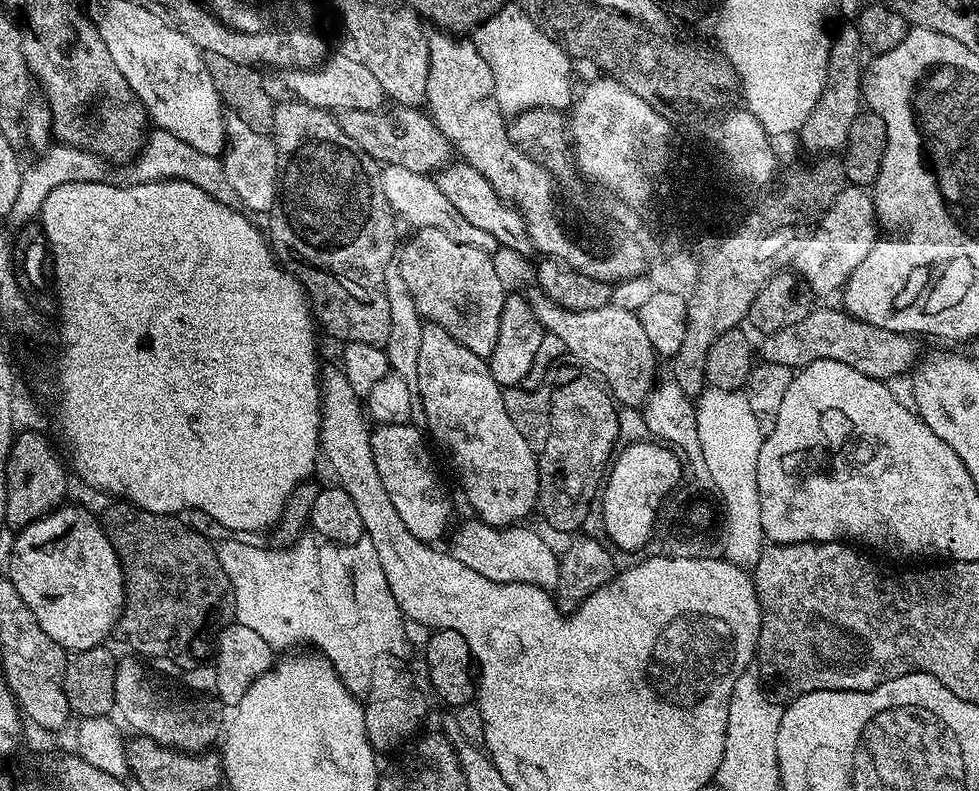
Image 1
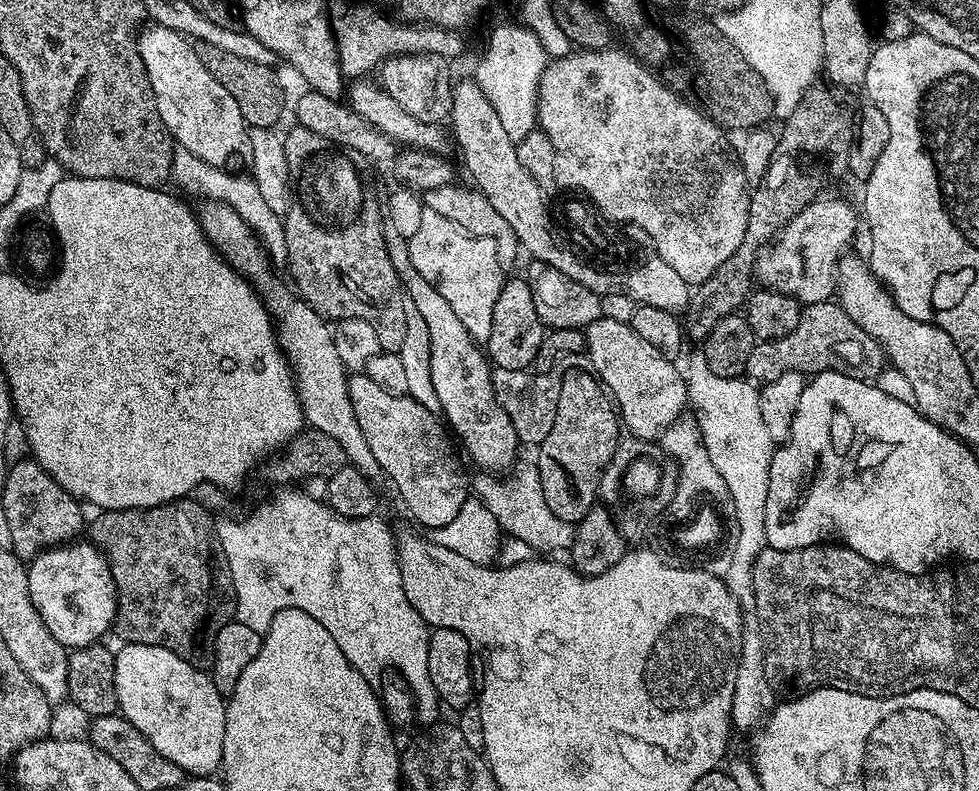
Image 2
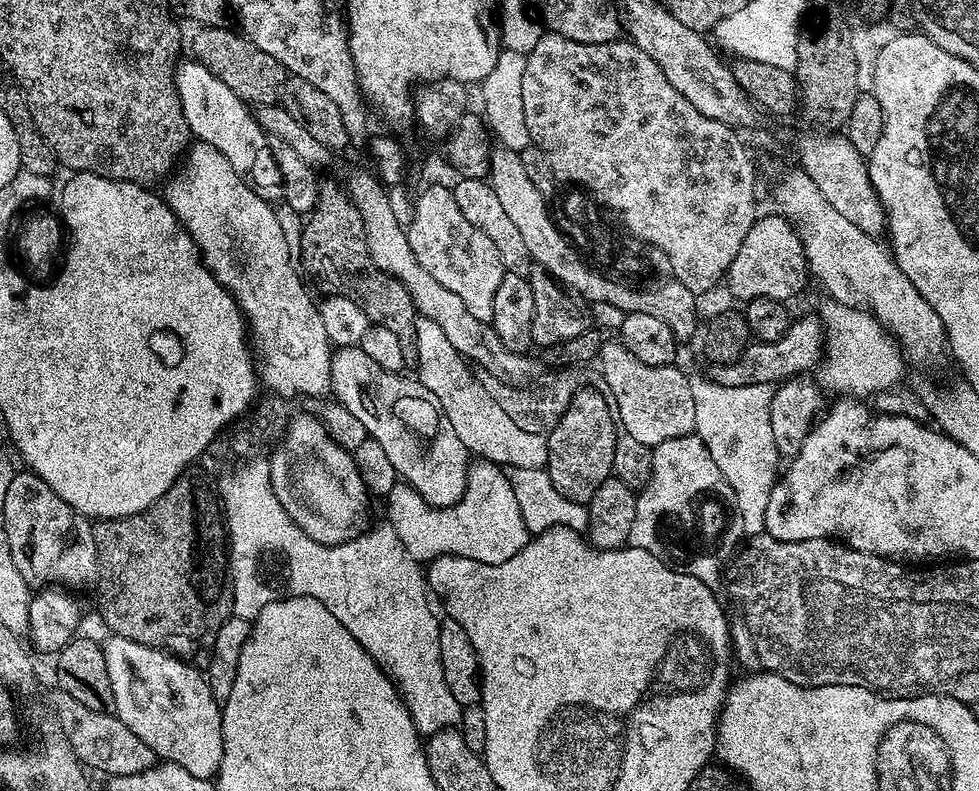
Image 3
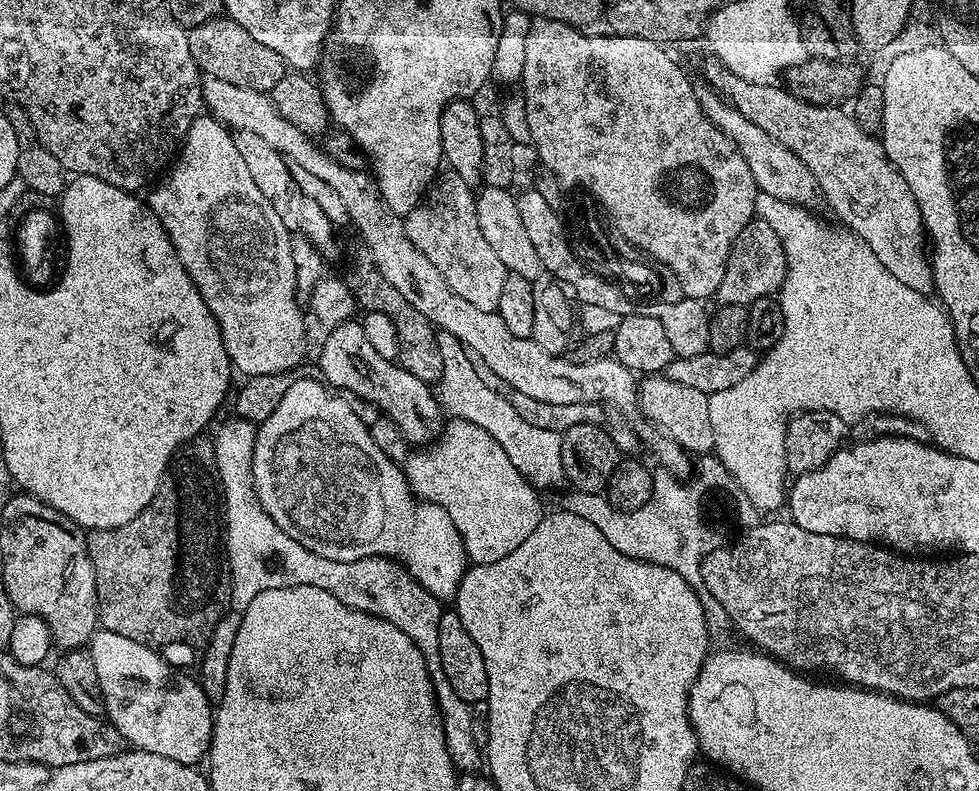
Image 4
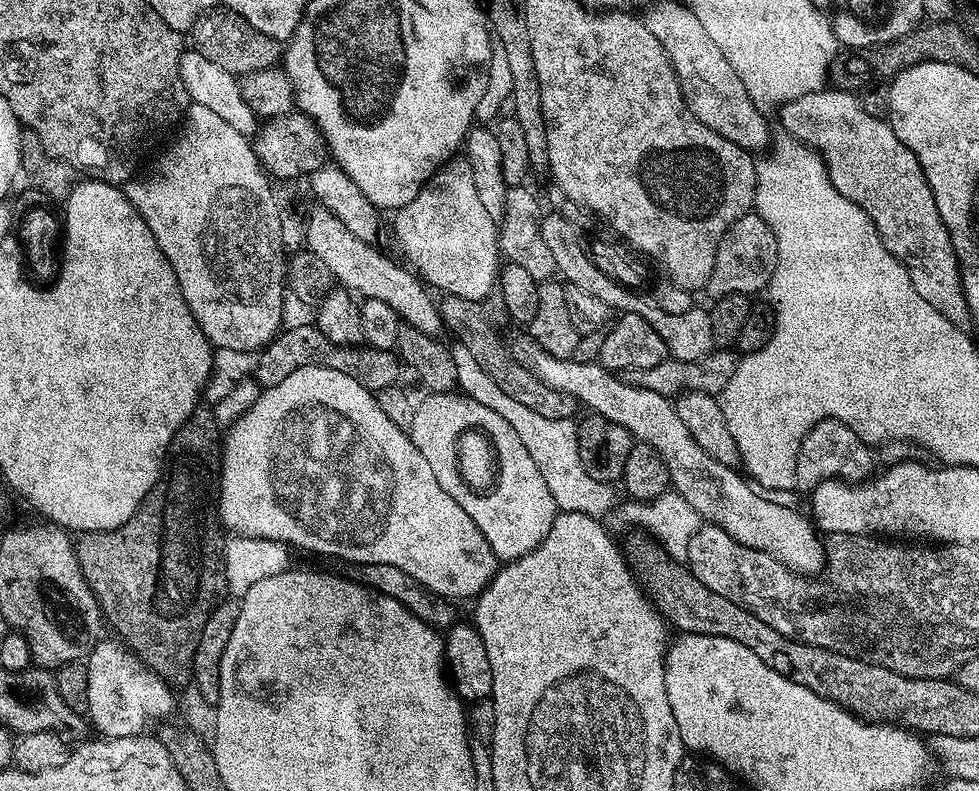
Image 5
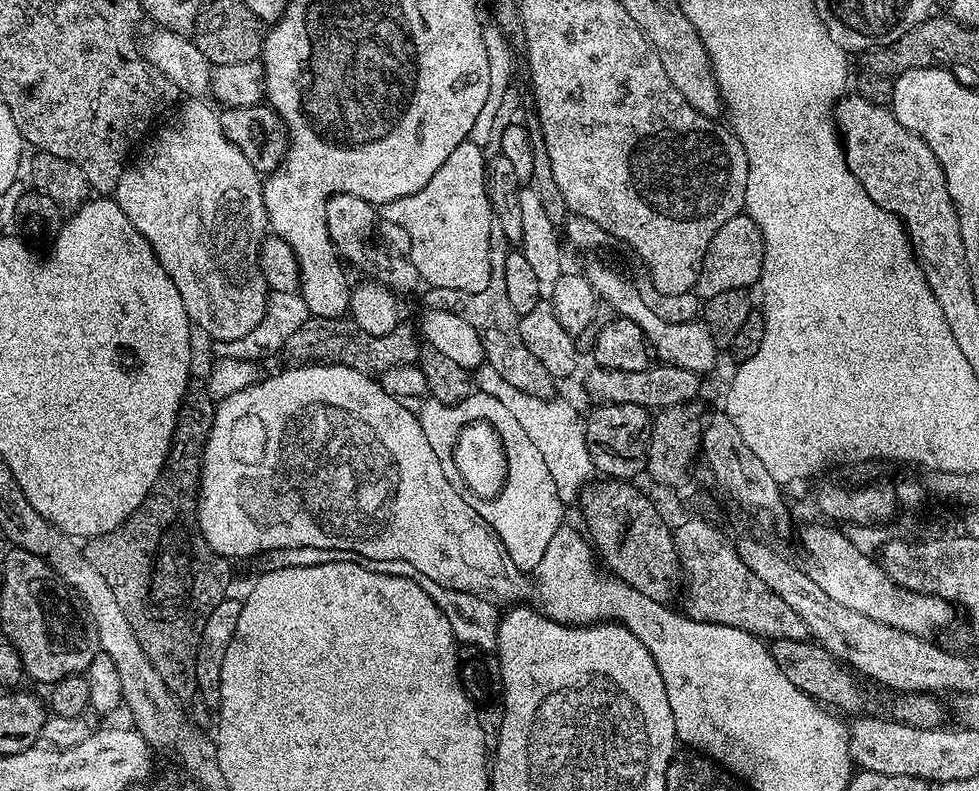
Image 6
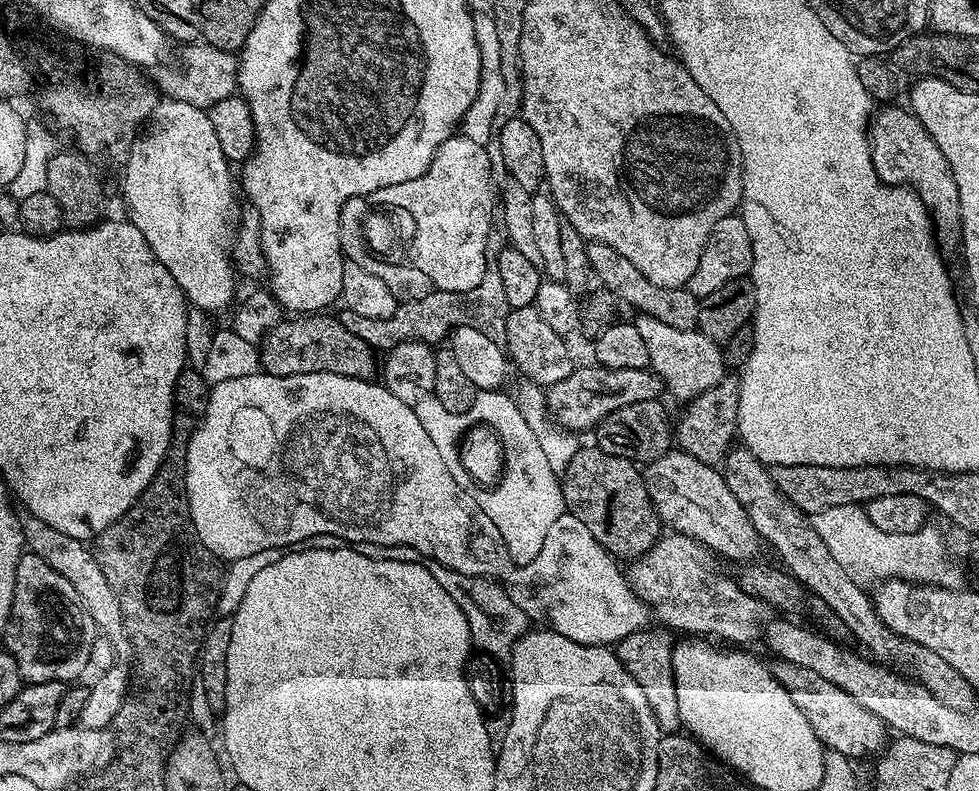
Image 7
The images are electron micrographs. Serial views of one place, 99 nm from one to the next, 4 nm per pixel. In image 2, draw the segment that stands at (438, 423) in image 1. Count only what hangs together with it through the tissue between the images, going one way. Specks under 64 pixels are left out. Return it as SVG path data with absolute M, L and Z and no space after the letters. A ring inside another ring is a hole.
M388 219L384 220L384 241L390 258L390 266L394 266L398 278L402 282L402 291L405 297L412 300L414 306L418 306L418 312L422 314L422 322L426 322L426 330L430 330L428 361L430 362L430 378L432 379L432 396L434 400L440 403L441 409L439 408L439 411L442 416L442 411L444 411L445 417L443 416L443 419L446 421L447 427L451 431L452 428L456 431L457 438L464 443L464 448L468 451L469 458L477 464L475 465L477 469L493 474L507 473L517 463L516 448L518 449L518 441L510 418L499 406L498 399L495 397L494 386L492 385L493 369L490 367L487 355L482 351L481 345L472 339L472 335L468 333L466 326L462 326L462 322L458 322L458 316L454 314L454 310L450 310L450 302L446 302L442 298L442 294L436 289L435 283L422 278L422 274L418 274L414 262L410 259L408 238L403 237L400 231L397 231L396 224Z

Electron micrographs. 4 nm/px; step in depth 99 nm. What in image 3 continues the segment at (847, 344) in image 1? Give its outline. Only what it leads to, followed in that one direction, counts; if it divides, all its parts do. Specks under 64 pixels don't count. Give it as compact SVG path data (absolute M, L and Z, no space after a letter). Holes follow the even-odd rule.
M812 316L793 319L792 327L782 338L774 342L752 342L736 360L729 364L715 365L711 370L710 379L714 384L722 386L755 386L766 384L779 385L799 374L806 374L810 368L815 369L821 363L826 343L826 328Z

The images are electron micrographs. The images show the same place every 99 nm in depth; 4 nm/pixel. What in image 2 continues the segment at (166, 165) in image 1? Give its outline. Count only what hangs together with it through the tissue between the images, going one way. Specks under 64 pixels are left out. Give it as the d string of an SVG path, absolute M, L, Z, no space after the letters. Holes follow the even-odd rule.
M179 149L173 153L172 164L169 175L172 182L176 182L177 186L184 191L202 196L204 200L214 200L221 204L231 206L241 218L253 228L253 231L264 243L264 248L268 252L273 265L284 266L288 263L288 255L286 254L286 230L284 229L284 221L281 213L270 202L266 202L263 198L259 186L255 181L246 175L240 175L240 172L233 172L210 166L198 158L197 155L190 154L189 151Z

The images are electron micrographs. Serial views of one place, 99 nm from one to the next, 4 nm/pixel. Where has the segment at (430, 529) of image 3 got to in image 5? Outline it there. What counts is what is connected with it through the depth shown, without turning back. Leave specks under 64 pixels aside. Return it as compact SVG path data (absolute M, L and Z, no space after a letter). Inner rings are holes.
M450 391L428 394L425 397L424 404L416 404L410 435L412 444L418 446L422 458L426 458L430 470L434 470L438 486L442 486L442 490L450 494L450 498L454 498L454 502L458 502L458 506L462 506L466 514L470 514L474 526L492 547L497 561L517 560L530 554L530 550L534 550L542 542L542 538L550 534L550 526L558 515L558 509L550 494L550 486L546 486L546 478L542 478L534 458L530 458L526 446L522 446L518 434L514 434L512 427L504 418L494 414L494 410L482 406L477 400L471 400L469 396ZM476 420L478 424L494 432L494 436L498 436L498 450L501 452L503 471L500 488L489 492L476 491L461 484L460 476L457 476L457 461L452 452L458 432L474 424Z

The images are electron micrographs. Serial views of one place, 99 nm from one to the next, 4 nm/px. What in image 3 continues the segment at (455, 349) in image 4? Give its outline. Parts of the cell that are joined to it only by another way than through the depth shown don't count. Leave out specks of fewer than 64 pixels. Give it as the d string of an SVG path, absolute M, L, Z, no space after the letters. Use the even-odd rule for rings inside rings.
M425 316L417 319L414 355L420 363L418 378L424 383L426 390L430 390L430 394L434 394L438 402L442 402L442 410L446 418L450 418L450 426L454 426L458 438L462 438L462 446L466 446L473 457L491 460L493 464L507 466L512 470L522 467L543 468L547 465L547 439L523 431L513 423L513 419L487 392L485 385L472 377L473 369L469 361L460 356L454 346L450 346L450 341L446 339L438 322L430 322L430 318Z

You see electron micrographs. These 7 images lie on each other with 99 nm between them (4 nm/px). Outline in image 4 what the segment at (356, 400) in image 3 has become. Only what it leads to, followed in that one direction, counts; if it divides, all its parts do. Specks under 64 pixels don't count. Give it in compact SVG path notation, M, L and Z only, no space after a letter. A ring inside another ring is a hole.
M351 318L333 327L327 334L329 336L324 340L324 349L320 352L319 375L333 389L344 394L353 392L369 400L374 407L381 408L379 411L389 416L404 431L404 439L409 445L427 446L439 437L446 416L437 393L429 384L422 382L422 378L414 378L414 374L410 374L410 370L400 363L382 358L382 354L378 354L378 350L374 350L373 344L366 339L363 323Z

